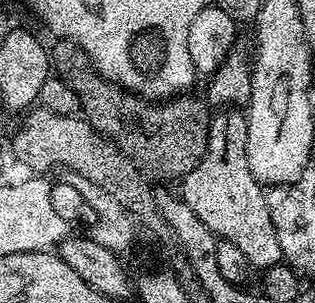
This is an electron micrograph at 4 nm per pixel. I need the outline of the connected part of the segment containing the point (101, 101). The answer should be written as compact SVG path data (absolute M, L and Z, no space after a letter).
M57 39L56 45L50 48L50 64L55 75L65 80L71 87L76 84L74 94L78 98L84 96L80 103L80 112L85 120L92 125L98 133L108 132L112 140L120 140L120 148L140 164L140 168L148 168L152 176L176 176L176 172L184 172L184 168L192 168L196 160L200 160L200 152L206 154L208 145L208 125L210 123L210 112L203 99L195 100L192 94L184 94L179 98L168 98L163 103L136 104L132 96L124 96L124 92L116 92L112 84L100 84L96 76L92 76L92 68L88 68L88 60L84 60L84 52L73 40Z

